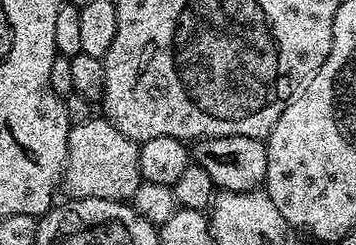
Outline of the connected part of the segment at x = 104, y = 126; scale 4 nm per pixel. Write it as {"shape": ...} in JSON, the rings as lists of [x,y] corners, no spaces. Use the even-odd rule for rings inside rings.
{"shape":[[[104,117],[75,123],[69,129],[69,162],[65,165],[63,191],[69,199],[132,200],[142,183],[139,146]]]}

